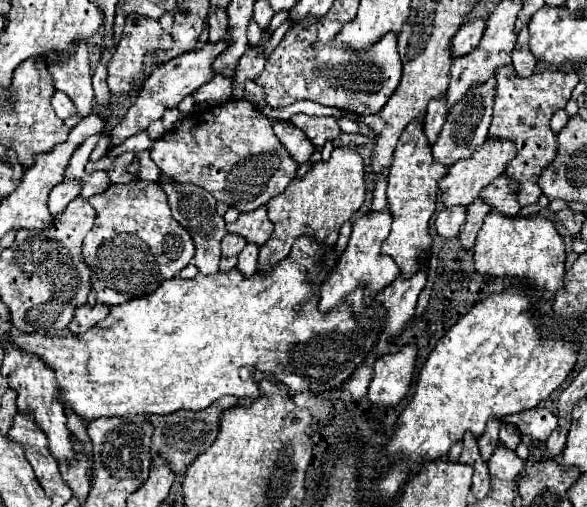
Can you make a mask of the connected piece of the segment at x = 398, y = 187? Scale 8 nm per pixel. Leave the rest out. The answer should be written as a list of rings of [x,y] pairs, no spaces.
[[[411,122],[405,132],[401,134],[395,152],[393,164],[389,170],[389,184],[387,184],[387,204],[393,214],[391,234],[383,242],[381,252],[391,256],[397,266],[401,268],[401,278],[407,278],[419,266],[419,258],[429,254],[431,248],[431,234],[429,234],[429,218],[435,212],[437,200],[437,182],[447,174],[447,168],[433,160],[431,144],[423,132],[421,122]]]

